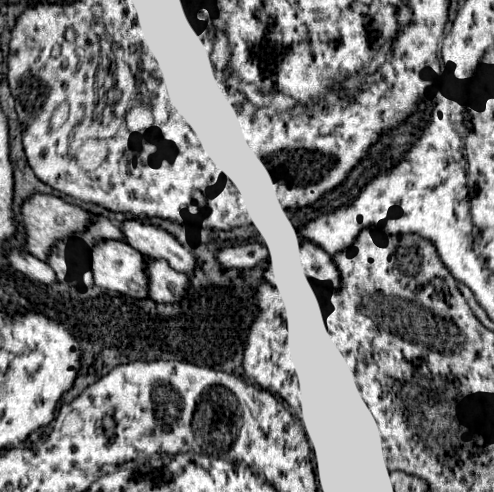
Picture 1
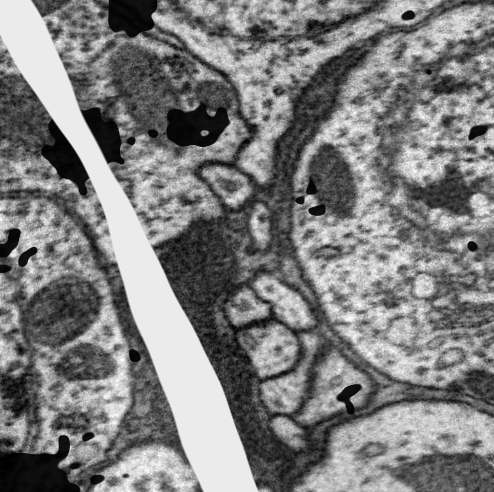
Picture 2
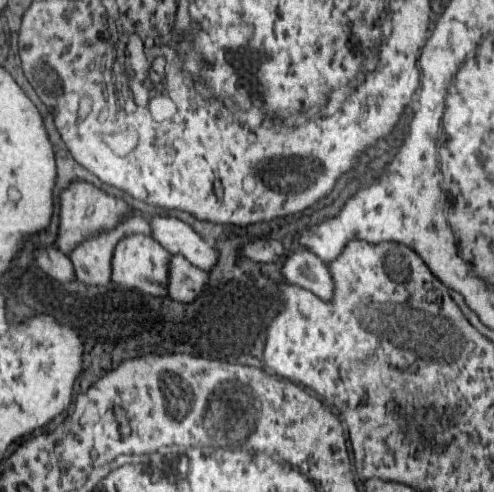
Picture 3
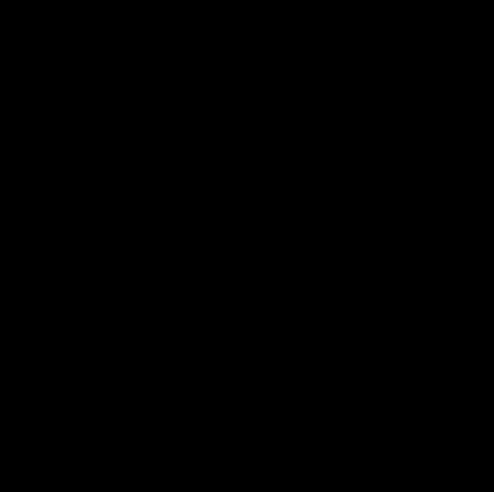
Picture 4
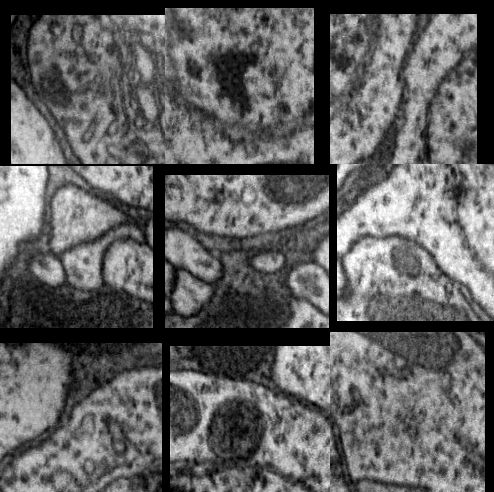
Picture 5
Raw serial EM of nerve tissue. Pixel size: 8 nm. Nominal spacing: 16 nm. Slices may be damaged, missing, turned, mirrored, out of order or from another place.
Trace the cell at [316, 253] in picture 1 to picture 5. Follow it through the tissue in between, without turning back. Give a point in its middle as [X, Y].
[310, 282]

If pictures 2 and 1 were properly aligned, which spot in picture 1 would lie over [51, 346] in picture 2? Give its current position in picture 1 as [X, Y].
[190, 431]

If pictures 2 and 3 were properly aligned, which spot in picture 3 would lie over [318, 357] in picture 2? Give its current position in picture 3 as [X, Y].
[118, 218]

